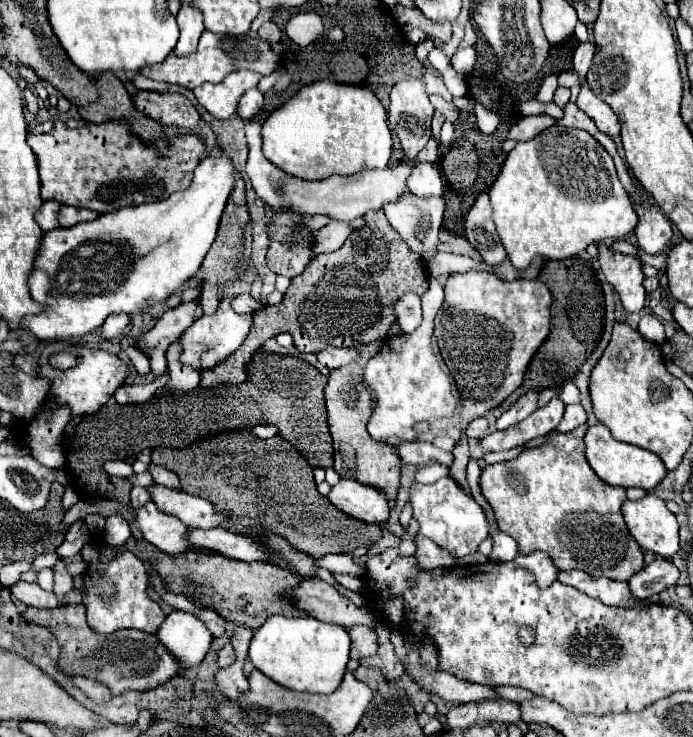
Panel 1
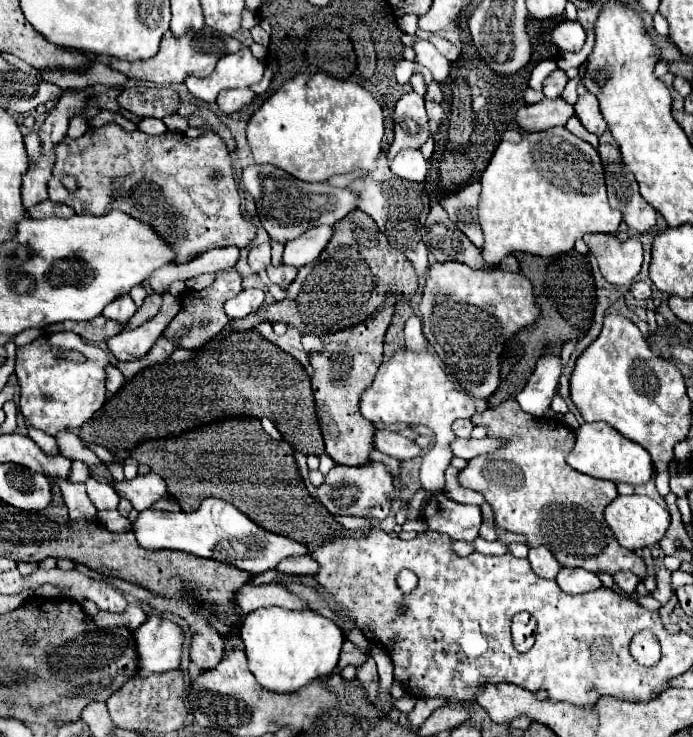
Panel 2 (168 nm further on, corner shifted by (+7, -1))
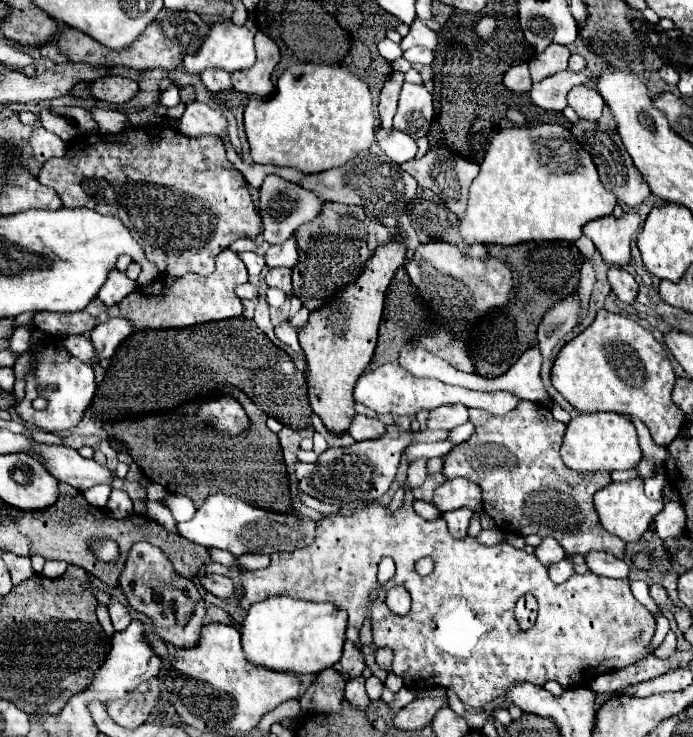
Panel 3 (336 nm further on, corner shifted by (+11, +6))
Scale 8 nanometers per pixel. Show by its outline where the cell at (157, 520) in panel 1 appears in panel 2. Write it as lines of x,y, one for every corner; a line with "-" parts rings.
208,497
202,505
192,513
168,513
168,511
142,511
138,519
132,523
132,531
136,533
138,543
144,549
178,549
192,553
196,557
216,559
228,565
234,565
248,573
262,573
266,569
274,569
284,557
306,555
308,547
304,543
296,543
284,535
276,535
272,531
264,531
260,525
252,523
248,515
238,511
232,503
216,497

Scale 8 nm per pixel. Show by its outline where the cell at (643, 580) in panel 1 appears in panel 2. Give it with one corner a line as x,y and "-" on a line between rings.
618,571
618,575
614,575
614,583
624,589
626,593
634,593
636,591
636,585
638,585
638,577
634,573
628,573
628,571

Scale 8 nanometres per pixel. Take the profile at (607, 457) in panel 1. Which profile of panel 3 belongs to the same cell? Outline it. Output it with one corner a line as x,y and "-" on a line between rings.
596,412
596,414
578,414
568,422
564,444
560,450
564,464
580,472
614,472
636,468
642,460
642,452
636,438
634,424
614,412

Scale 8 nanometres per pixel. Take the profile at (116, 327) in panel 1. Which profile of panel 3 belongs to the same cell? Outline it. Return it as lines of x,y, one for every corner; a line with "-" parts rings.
116,270
116,272
112,272
112,276
108,276
108,280
104,282
104,288
100,288
98,298
106,306
112,306
112,304
122,302
134,288
136,288
136,282

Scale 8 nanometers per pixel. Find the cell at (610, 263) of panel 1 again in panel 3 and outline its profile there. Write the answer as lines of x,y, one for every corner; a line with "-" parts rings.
630,212
622,218
606,216
604,220
588,222
582,232
588,236
602,260
610,266
628,266
630,264
630,242
632,234
640,226
640,216

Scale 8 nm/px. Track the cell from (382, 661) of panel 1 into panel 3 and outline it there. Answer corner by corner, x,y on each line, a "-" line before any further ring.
358,676
358,678
352,678
346,682
346,698
361,710
368,708
370,698
366,694
364,676

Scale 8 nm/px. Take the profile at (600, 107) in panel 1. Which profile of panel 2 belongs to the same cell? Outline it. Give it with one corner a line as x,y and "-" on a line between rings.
584,93
578,97
576,105
576,117
580,119
580,123
594,135
602,135
606,131
606,121
598,109
598,99
592,93

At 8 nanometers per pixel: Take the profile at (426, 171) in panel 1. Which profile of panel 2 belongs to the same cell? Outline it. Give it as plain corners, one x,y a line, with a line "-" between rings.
406,149
406,151
400,151
392,159
390,169
394,175
398,175
406,181
422,183
426,179
426,173
428,173
428,163
418,149

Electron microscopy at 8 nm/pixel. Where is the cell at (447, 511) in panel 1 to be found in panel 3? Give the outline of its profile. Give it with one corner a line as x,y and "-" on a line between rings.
460,508
460,510
450,510
450,512
444,512
442,518
446,520
448,524
448,530
454,538
464,538
468,534
468,524
472,520
474,512
468,510
468,508

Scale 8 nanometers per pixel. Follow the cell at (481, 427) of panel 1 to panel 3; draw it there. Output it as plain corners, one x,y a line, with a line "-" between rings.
444,404
432,410
428,416
428,428
454,430
464,422
468,422
468,410
462,404

